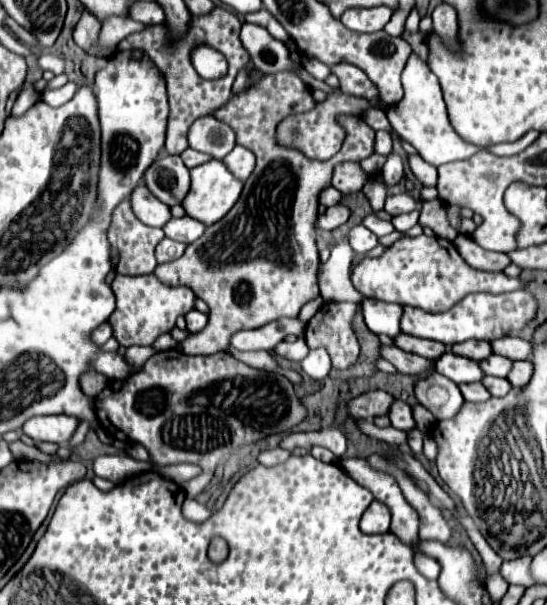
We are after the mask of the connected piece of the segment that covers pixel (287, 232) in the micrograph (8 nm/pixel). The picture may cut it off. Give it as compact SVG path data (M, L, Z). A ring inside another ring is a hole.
M283 70L261 74L257 82L251 82L243 92L231 96L227 104L213 112L217 120L227 122L235 130L237 144L257 156L257 166L227 218L209 226L199 240L187 246L181 258L159 264L155 270L163 284L191 286L209 306L207 326L179 342L177 348L183 354L207 356L221 352L229 346L233 332L261 328L283 316L295 318L305 302L319 296L317 272L321 262L315 246L317 196L331 186L331 172L337 164L361 162L373 154L375 130L361 116L339 114L337 122L345 128L347 136L343 148L327 161L311 160L295 148L281 146L277 142L279 122L287 114L303 114L315 106L317 102L299 74Z

